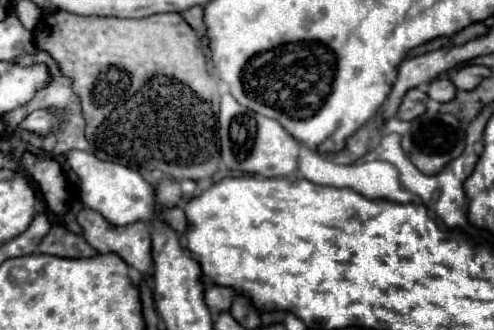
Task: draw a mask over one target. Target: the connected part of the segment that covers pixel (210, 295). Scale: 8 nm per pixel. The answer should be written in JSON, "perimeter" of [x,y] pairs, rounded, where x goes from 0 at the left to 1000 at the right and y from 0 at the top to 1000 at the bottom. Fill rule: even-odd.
{"perimeter":[[[431,867],[431,873],[419,873],[415,885],[415,915],[419,927],[431,939],[464,939],[468,933],[468,915],[472,915],[472,897],[476,897],[476,879],[472,873],[460,873],[460,867]]]}

